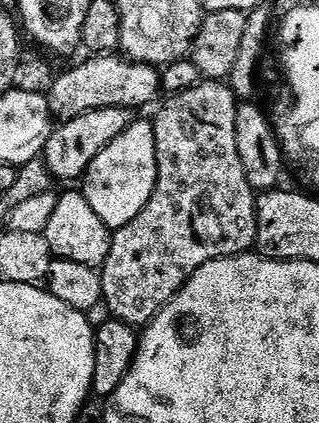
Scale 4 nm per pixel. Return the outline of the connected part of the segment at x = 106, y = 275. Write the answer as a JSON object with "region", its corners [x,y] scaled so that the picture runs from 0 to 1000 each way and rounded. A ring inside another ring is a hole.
{"region":[[[630,189],[627,199],[605,210],[586,210],[567,220],[530,227],[527,241],[502,258],[502,270],[483,277],[483,329],[489,331],[489,447],[470,461],[458,489],[395,527],[395,537],[361,544],[351,553],[351,582],[345,598],[332,603],[323,629],[313,636],[320,660],[320,688],[326,707],[323,728],[342,730],[348,747],[370,759],[392,759],[417,773],[461,771],[467,759],[505,740],[514,726],[539,704],[561,693],[564,681],[580,674],[608,650],[614,636],[627,636],[646,622],[677,617],[690,608],[746,608],[759,598],[774,598],[803,574],[803,468],[790,435],[771,423],[771,404],[759,395],[759,376],[746,366],[746,319],[740,317],[740,251],[746,232],[724,208],[699,191]]]}

